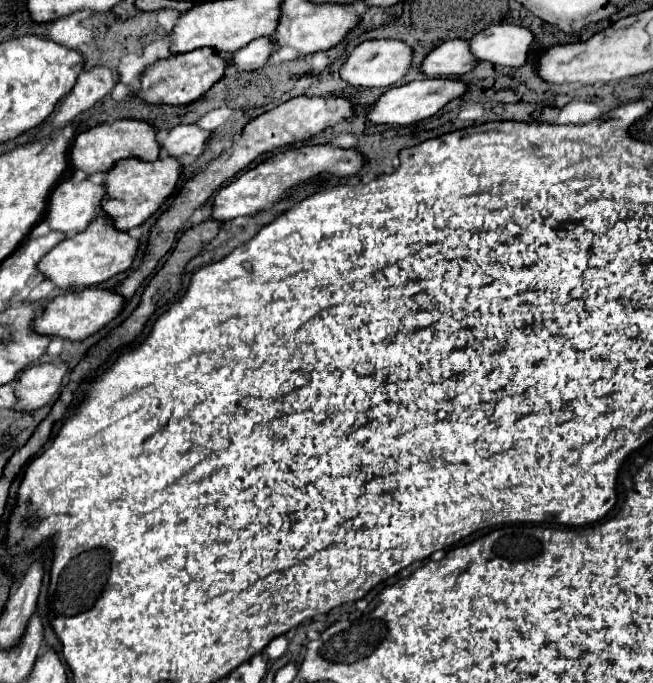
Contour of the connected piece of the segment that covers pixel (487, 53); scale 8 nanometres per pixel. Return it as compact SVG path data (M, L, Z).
M497 24L481 30L469 40L471 54L499 66L521 66L527 60L533 34L515 24Z

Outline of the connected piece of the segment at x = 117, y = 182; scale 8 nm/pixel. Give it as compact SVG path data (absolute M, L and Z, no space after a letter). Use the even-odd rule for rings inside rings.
M161 156L155 162L143 162L135 158L119 160L105 176L105 196L101 200L101 210L121 232L143 224L175 192L179 168L181 166L175 164L171 156Z

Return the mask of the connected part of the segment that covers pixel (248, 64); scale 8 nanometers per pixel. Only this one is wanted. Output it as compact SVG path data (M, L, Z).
M259 38L259 40L253 40L249 42L245 48L237 50L233 56L231 56L231 64L237 68L237 70L257 70L261 68L267 58L275 52L277 48L271 44L269 38Z

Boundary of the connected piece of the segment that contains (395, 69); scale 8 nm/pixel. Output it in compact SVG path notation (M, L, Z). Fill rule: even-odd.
M365 40L349 52L347 60L339 68L339 74L351 86L389 88L405 76L405 72L411 66L411 56L413 56L413 50L405 42L399 42L399 40Z

